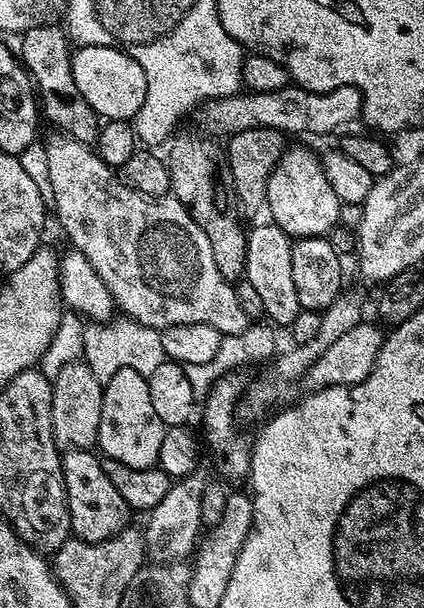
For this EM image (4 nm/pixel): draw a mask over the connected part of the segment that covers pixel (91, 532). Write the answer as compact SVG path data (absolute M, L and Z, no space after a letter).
M68 450L63 453L64 485L70 510L72 536L86 542L102 542L117 536L123 528L129 527L130 509L126 498L118 494L114 482L106 474L101 457L92 450Z

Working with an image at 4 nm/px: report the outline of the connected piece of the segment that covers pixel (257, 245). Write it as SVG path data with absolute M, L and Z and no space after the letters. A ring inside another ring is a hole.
M271 222L260 224L248 232L243 279L255 287L263 301L265 317L276 326L279 326L278 324L290 326L301 311L298 289L294 286L292 241L293 237L287 236L277 224Z

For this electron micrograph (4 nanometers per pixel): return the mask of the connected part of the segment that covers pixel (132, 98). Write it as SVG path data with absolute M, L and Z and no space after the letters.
M77 47L72 54L72 73L82 98L86 98L97 117L105 121L135 121L138 110L142 110L146 102L146 70L142 70L134 58L117 48Z

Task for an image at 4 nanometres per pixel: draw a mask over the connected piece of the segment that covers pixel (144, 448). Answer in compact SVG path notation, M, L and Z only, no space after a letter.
M118 370L104 385L102 418L98 422L96 439L99 451L107 459L122 462L122 466L130 466L134 470L154 468L158 464L165 429L157 411L154 410L153 403L150 402L148 377L137 370Z

